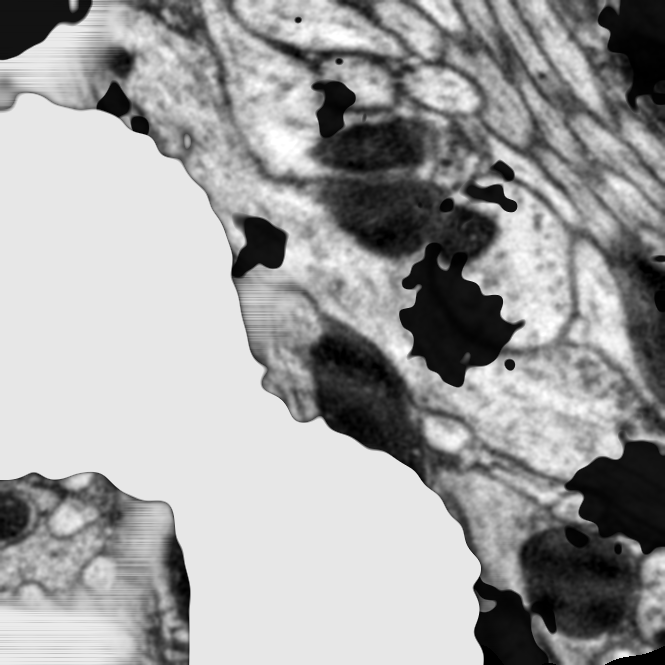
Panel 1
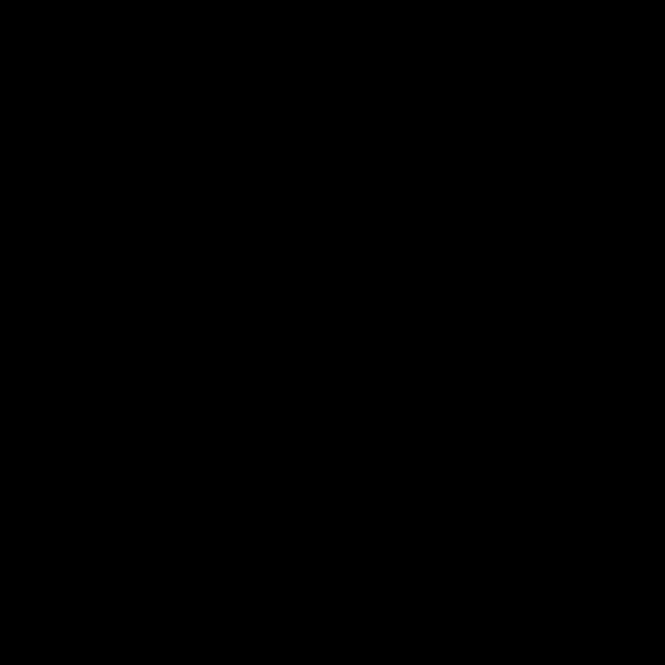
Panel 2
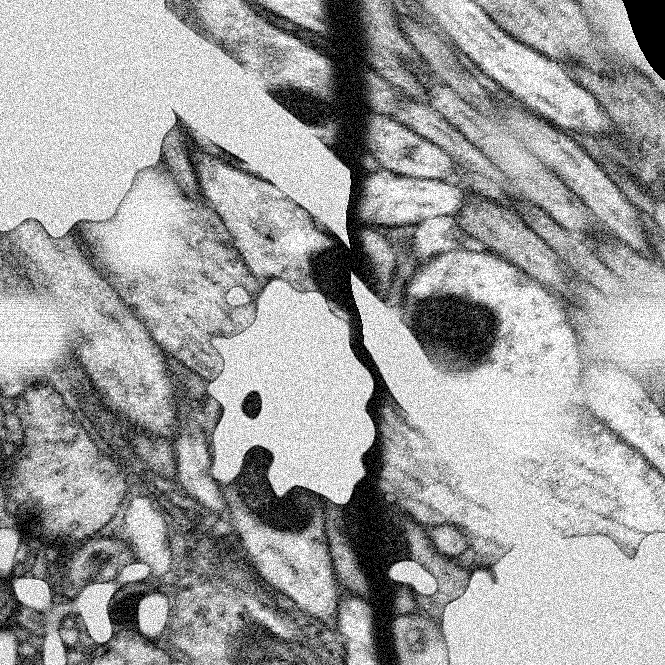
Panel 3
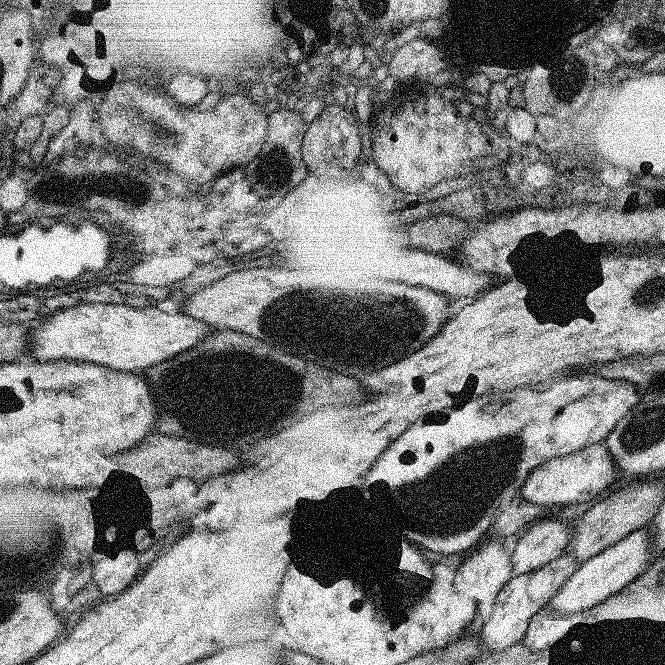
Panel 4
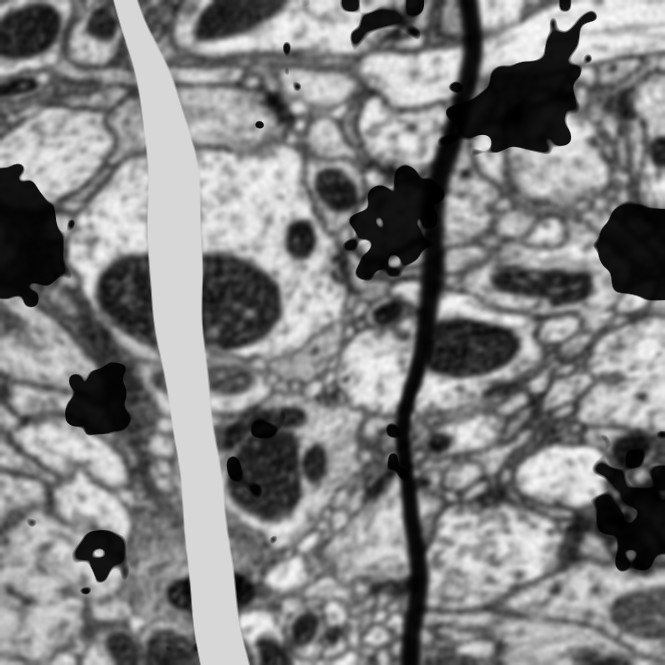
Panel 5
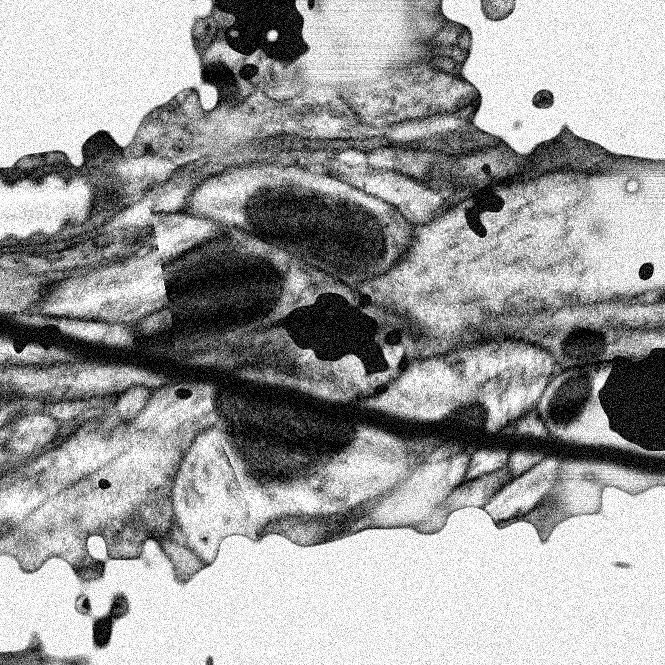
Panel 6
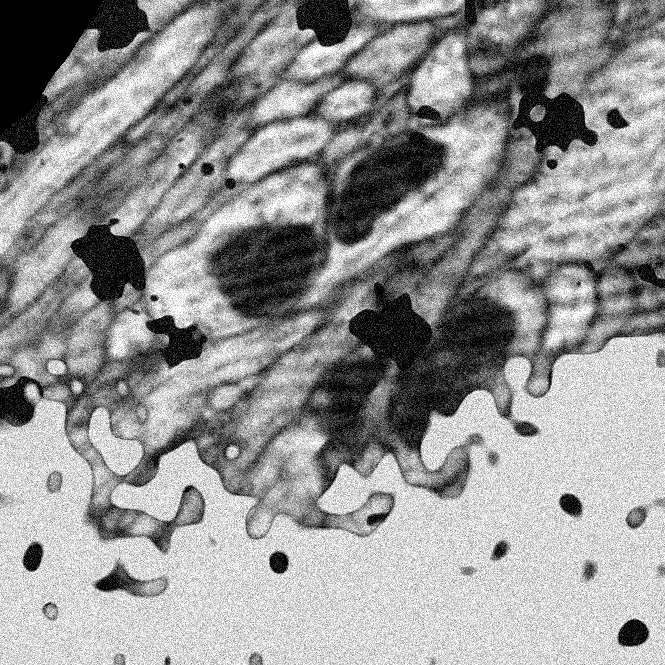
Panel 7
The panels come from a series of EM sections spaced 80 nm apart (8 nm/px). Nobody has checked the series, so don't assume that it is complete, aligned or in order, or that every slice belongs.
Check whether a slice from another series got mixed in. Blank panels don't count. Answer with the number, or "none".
5

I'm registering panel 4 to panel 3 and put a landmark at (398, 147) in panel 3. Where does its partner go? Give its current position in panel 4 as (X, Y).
(535, 590)

